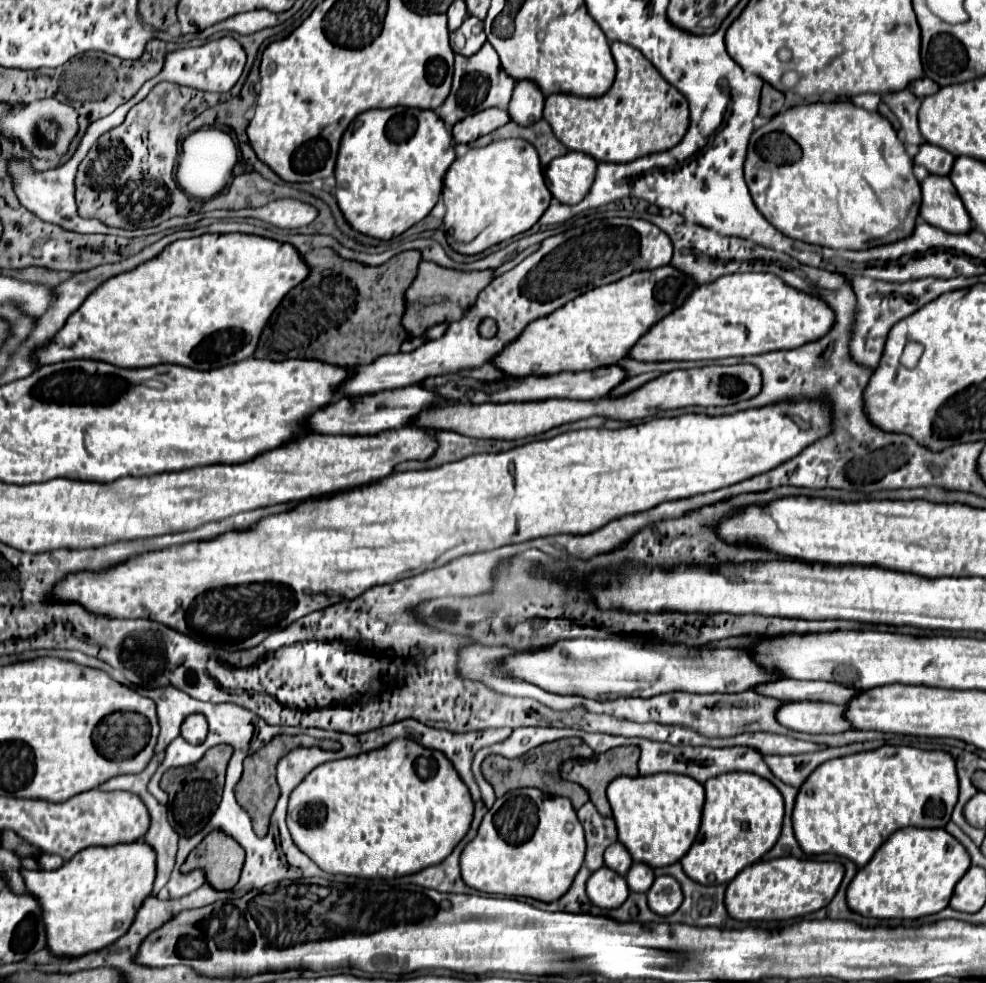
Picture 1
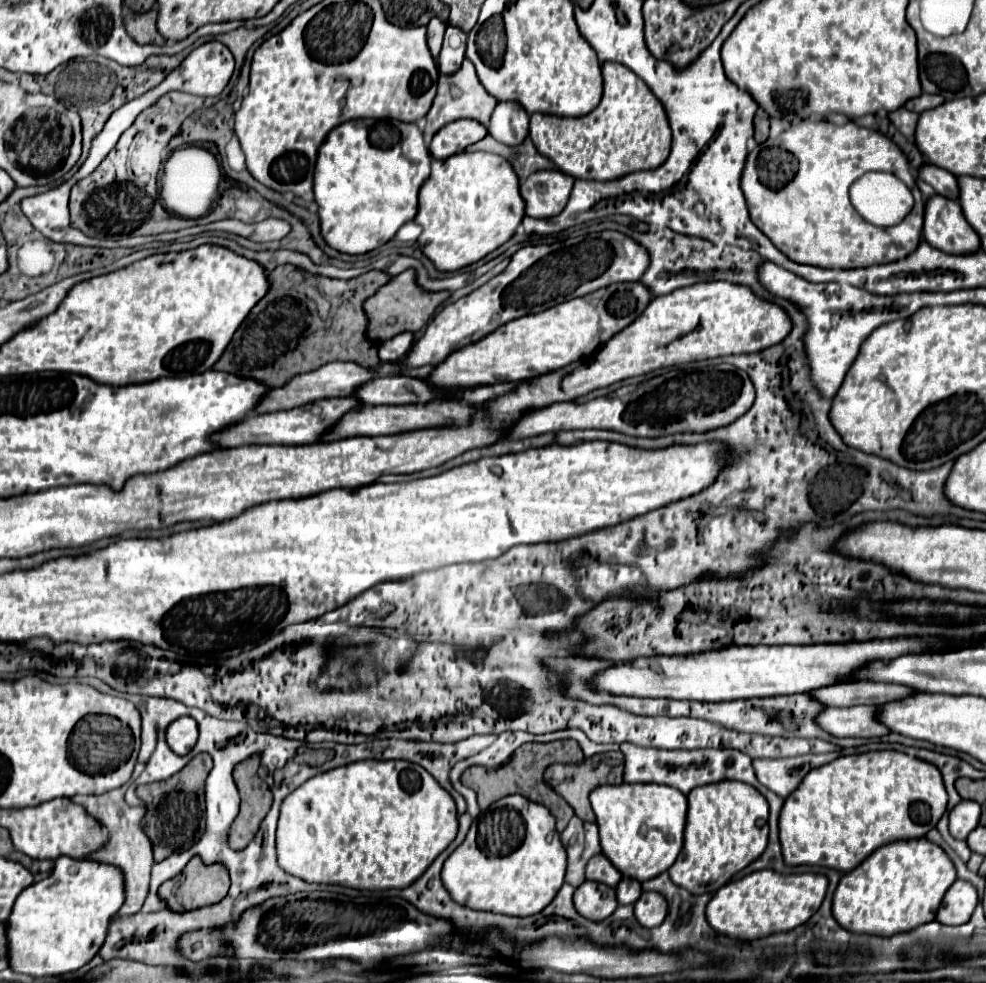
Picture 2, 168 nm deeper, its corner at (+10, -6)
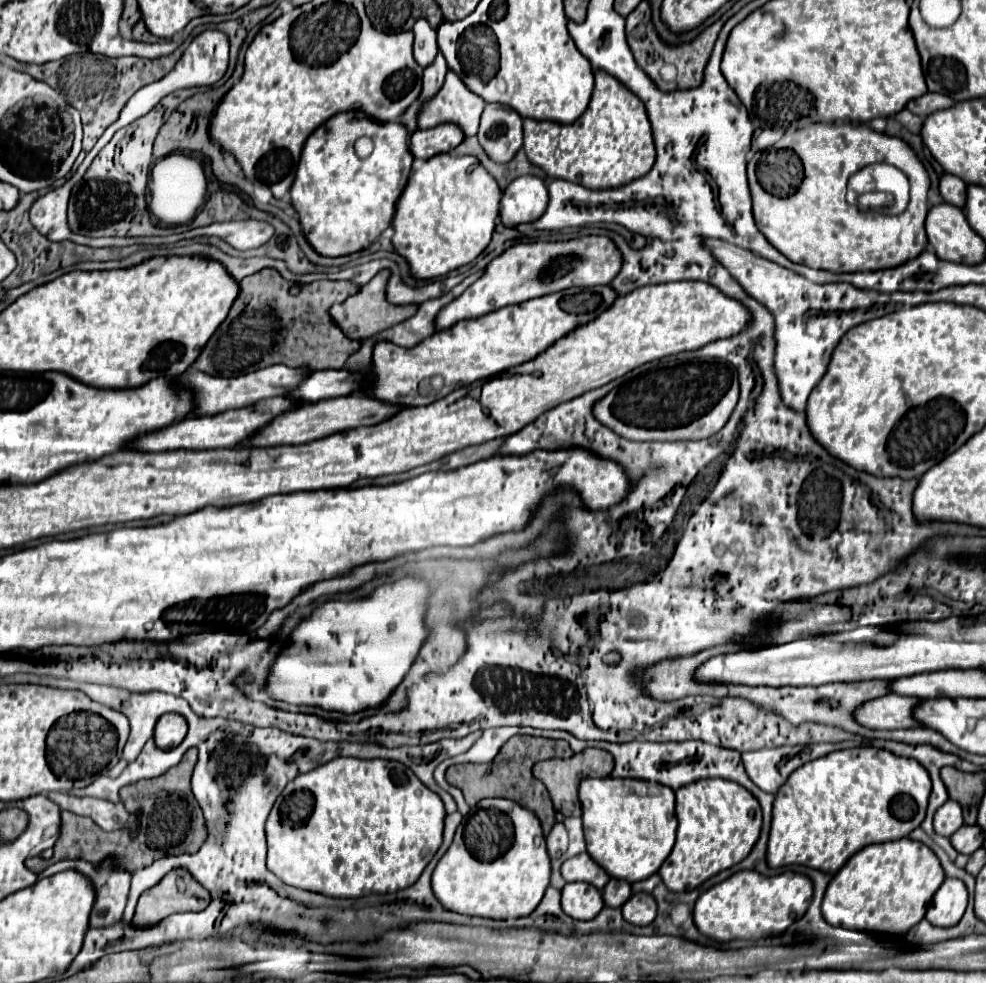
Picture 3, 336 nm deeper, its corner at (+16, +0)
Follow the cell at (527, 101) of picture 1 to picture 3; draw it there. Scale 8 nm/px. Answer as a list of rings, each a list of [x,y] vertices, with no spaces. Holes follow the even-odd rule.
[[[488,103],[478,131],[484,151],[500,163],[510,161],[522,147],[522,117],[500,103]]]

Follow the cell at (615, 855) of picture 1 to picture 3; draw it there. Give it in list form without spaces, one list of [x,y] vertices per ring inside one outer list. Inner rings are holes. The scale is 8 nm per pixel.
[[[580,853],[572,859],[568,859],[564,865],[562,865],[562,877],[572,883],[572,881],[586,881],[586,883],[592,883],[596,885],[598,889],[604,889],[604,885],[608,883],[608,873],[592,859],[588,857],[588,853]]]

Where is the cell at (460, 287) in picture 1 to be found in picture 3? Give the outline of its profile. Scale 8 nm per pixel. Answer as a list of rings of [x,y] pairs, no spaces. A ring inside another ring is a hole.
[[[384,269],[380,271],[370,283],[366,283],[360,293],[348,297],[344,303],[340,305],[334,305],[330,309],[332,313],[332,319],[340,325],[340,329],[344,331],[346,337],[350,339],[358,339],[358,341],[364,341],[380,331],[386,331],[406,319],[410,319],[416,311],[418,311],[418,305],[394,305],[386,299],[386,285],[388,285],[388,279],[390,279],[390,271]]]

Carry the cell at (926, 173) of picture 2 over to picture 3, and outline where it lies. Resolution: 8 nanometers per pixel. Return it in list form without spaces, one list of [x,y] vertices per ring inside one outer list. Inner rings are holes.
[[[944,173],[940,177],[940,195],[946,203],[950,205],[956,205],[956,207],[964,207],[964,189],[966,189],[966,183],[960,181],[960,177],[954,177],[950,173]]]

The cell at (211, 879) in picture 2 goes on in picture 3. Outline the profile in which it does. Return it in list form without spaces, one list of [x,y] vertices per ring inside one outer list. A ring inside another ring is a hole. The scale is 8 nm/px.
[[[174,869],[168,873],[168,877],[164,877],[158,885],[154,885],[152,889],[144,891],[138,899],[136,905],[136,913],[134,913],[134,925],[136,927],[148,927],[148,925],[156,925],[158,921],[166,919],[172,913],[182,913],[182,911],[202,911],[208,903],[212,901],[210,891],[204,889],[186,869]]]

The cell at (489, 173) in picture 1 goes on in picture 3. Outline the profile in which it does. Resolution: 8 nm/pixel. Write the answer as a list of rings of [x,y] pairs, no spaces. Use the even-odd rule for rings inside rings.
[[[440,153],[432,159],[415,159],[412,169],[416,171],[410,175],[406,189],[396,205],[396,215],[392,221],[396,233],[392,237],[392,243],[396,251],[408,259],[412,275],[416,279],[434,279],[452,269],[472,263],[488,247],[488,241],[492,239],[500,217],[502,191],[496,179],[480,165],[474,155],[452,157],[450,153]]]

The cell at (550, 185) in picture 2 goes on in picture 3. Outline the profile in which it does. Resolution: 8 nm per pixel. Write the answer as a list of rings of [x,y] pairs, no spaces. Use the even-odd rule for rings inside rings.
[[[518,177],[504,189],[500,203],[500,219],[508,227],[542,217],[548,205],[548,185],[540,177]]]

